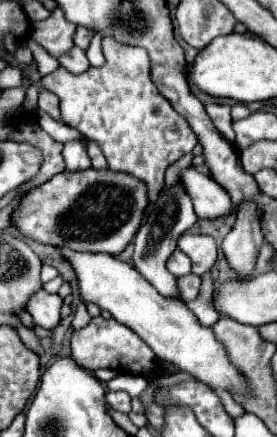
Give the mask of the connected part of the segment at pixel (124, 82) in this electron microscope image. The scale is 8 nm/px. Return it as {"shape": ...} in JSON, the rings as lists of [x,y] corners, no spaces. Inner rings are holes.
{"shape":[[[109,34],[103,38],[103,56],[103,66],[89,68],[79,76],[57,68],[37,84],[31,84],[23,108],[33,112],[39,92],[53,92],[59,96],[63,122],[77,128],[85,138],[95,140],[111,170],[121,170],[147,182],[149,196],[159,196],[167,166],[189,154],[197,144],[197,136],[187,120],[183,120],[155,88],[151,80],[151,60],[143,48],[121,44]]]}

